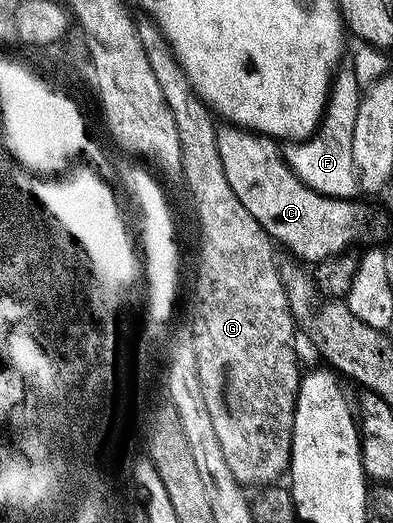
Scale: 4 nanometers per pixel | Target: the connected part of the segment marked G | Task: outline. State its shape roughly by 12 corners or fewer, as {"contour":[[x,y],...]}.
{"contour":[[155,24],[200,250],[190,332],[232,478],[289,472],[302,376],[274,242]]}

